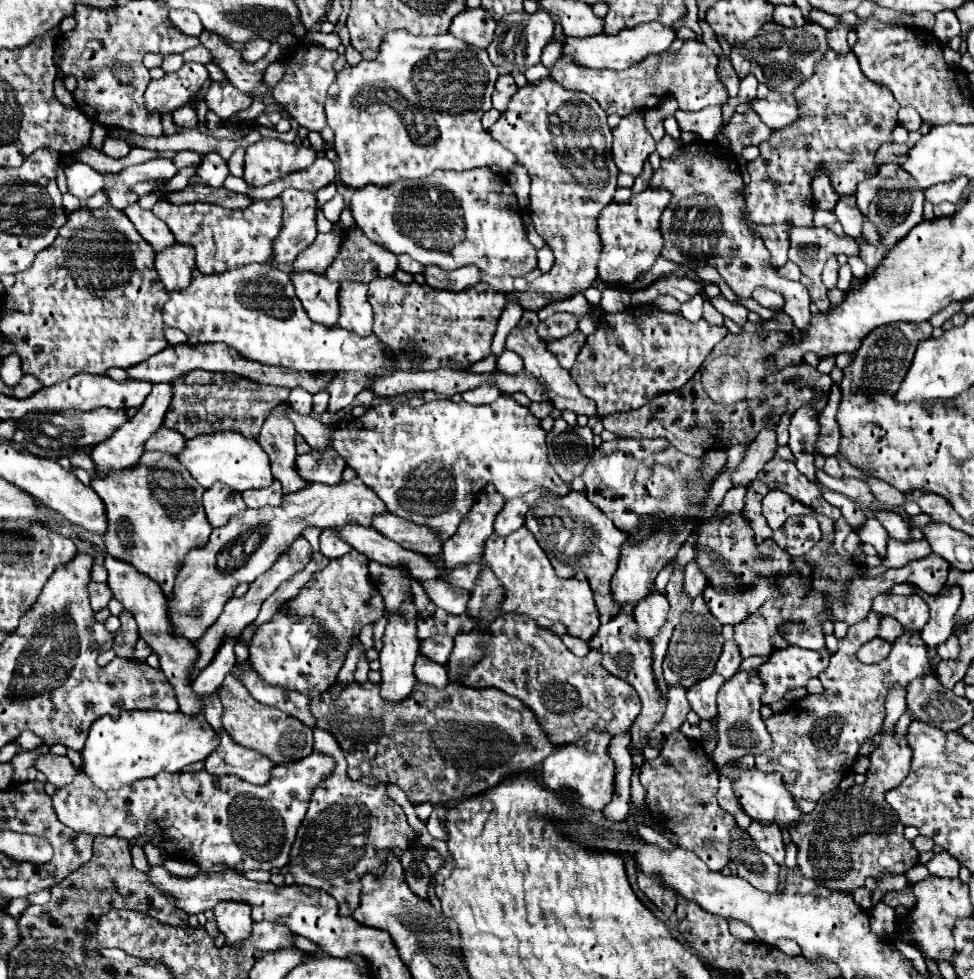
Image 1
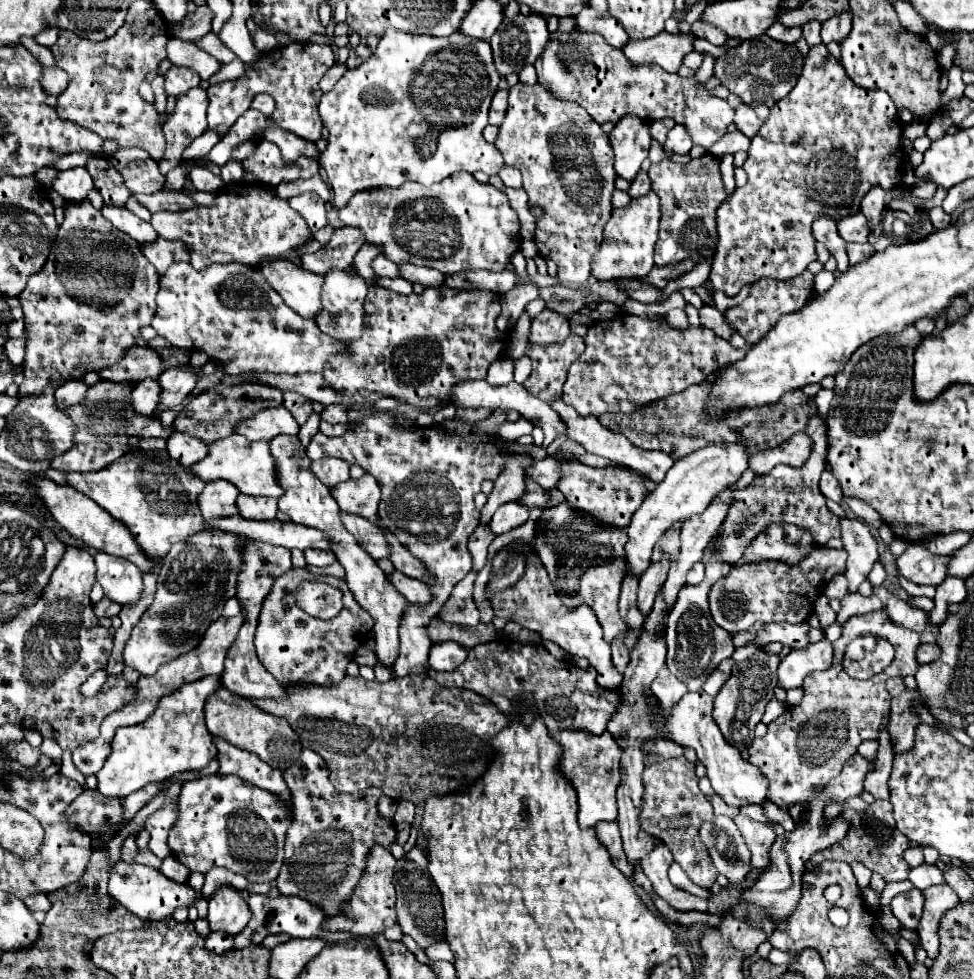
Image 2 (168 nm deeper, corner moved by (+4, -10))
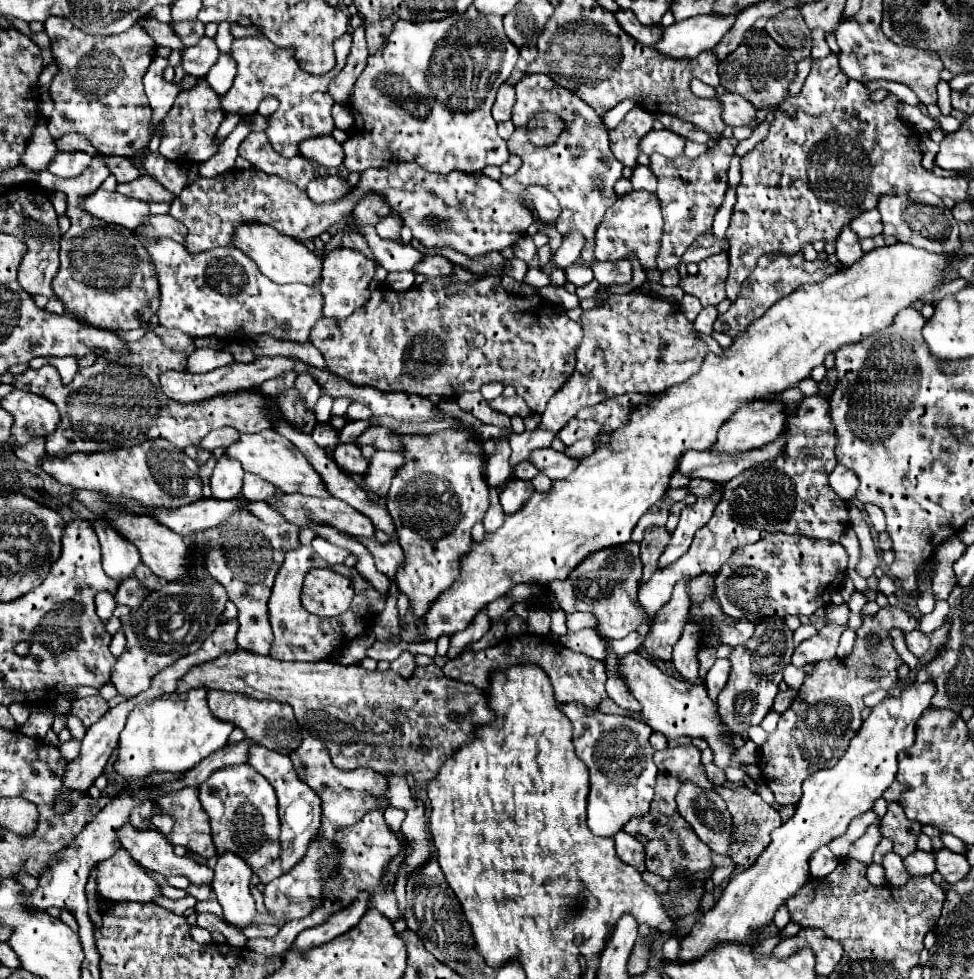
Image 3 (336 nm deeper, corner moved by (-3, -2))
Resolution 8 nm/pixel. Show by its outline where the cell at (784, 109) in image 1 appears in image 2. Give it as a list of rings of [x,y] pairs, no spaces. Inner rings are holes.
[[[740,104],[740,106],[736,108],[736,114],[734,114],[734,126],[736,126],[736,130],[740,130],[744,136],[754,138],[754,136],[758,134],[758,130],[760,130],[762,124],[760,124],[756,112],[754,112],[748,104]]]

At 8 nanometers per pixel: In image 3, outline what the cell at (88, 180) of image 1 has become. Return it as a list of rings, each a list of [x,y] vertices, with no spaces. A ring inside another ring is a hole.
[[[61,152],[57,154],[51,164],[49,164],[49,172],[59,176],[59,178],[77,178],[81,176],[83,170],[87,170],[91,164],[91,156],[83,154],[83,152]]]

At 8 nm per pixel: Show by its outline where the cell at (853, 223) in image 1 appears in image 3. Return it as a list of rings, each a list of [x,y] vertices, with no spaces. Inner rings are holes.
[[[873,208],[873,210],[867,210],[863,214],[859,214],[857,218],[851,220],[851,226],[849,226],[859,238],[873,238],[877,234],[883,232],[883,224],[881,224],[881,216],[879,216],[879,210]]]

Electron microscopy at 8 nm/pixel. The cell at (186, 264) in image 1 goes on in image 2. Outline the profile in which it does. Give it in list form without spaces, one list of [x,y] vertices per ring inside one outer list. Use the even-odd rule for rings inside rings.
[[[156,238],[156,242],[146,242],[144,246],[140,246],[140,250],[148,258],[148,262],[156,266],[158,274],[164,274],[170,264],[188,262],[188,258],[190,258],[184,242],[180,242],[180,240]]]

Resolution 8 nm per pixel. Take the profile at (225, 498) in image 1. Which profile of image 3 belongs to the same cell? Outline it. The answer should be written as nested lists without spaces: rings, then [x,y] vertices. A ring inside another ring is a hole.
[[[219,458],[215,464],[215,470],[211,474],[211,498],[215,500],[233,500],[241,496],[241,486],[243,486],[243,468],[235,460]]]

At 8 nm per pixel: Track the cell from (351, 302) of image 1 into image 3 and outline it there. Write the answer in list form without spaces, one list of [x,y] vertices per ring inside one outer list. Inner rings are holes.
[[[339,248],[333,250],[323,258],[323,280],[321,280],[321,294],[323,294],[323,316],[343,320],[349,318],[357,308],[367,304],[371,296],[371,280],[375,272],[375,262],[367,260],[363,254]]]

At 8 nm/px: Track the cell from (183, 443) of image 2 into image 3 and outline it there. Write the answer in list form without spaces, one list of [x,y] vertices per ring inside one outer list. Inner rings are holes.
[[[219,428],[219,430],[213,430],[211,434],[207,434],[197,446],[201,450],[215,450],[215,448],[227,448],[231,442],[235,442],[235,438],[239,438],[239,432],[237,430],[231,430],[231,428]]]

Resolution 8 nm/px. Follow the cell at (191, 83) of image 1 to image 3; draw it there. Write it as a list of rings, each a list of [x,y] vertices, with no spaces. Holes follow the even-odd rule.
[[[201,38],[199,44],[183,50],[183,56],[181,56],[181,64],[183,64],[183,70],[187,76],[193,76],[193,78],[203,78],[207,76],[209,68],[217,62],[217,58],[221,56],[215,40],[211,38]]]

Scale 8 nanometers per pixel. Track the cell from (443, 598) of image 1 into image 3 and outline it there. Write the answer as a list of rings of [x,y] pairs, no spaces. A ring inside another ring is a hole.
[[[359,538],[363,542],[367,542],[371,554],[375,556],[375,566],[379,566],[379,570],[383,570],[383,574],[387,574],[389,578],[395,578],[399,568],[405,564],[405,552],[397,542],[387,542],[387,544],[379,544],[375,538]]]

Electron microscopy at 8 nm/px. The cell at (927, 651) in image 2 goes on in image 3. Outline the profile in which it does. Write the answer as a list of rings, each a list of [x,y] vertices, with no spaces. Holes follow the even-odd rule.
[[[913,630],[913,632],[909,632],[909,634],[905,634],[905,644],[907,644],[907,648],[915,654],[915,656],[925,656],[925,652],[929,650],[929,646],[931,646],[931,640],[921,632],[921,630]]]

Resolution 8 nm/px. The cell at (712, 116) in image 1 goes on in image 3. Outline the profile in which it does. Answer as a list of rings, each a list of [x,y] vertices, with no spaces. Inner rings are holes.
[[[653,130],[651,134],[647,134],[647,138],[643,138],[643,152],[645,154],[657,152],[667,158],[677,158],[677,156],[683,156],[685,144],[687,144],[687,138],[677,136],[675,132]]]

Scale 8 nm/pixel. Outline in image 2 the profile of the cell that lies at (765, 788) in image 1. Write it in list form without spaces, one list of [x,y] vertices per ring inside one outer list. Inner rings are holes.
[[[704,690],[686,692],[684,698],[680,698],[676,706],[672,706],[668,716],[664,714],[664,730],[660,732],[660,736],[676,742],[678,746],[692,748],[696,752],[698,762],[706,766],[706,776],[712,788],[726,800],[726,804],[736,808],[748,804],[762,804],[766,800],[768,780],[762,776],[760,770],[756,770],[756,766],[742,760],[738,748],[724,740],[720,728],[712,720],[712,702],[714,698],[708,696]]]

